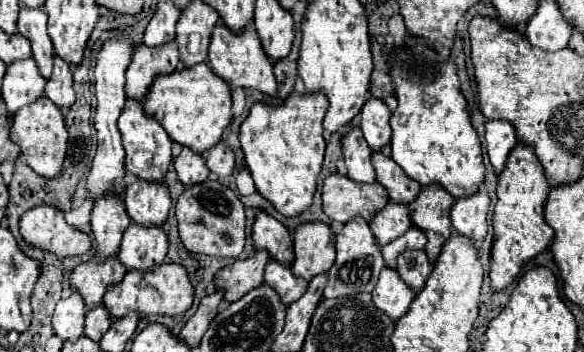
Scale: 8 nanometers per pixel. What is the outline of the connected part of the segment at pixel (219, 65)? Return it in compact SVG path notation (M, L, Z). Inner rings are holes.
M217 24L211 34L209 44L209 66L217 76L221 76L231 88L257 88L269 96L275 96L275 76L273 76L273 62L265 54L259 34L253 26L247 26L239 34L233 34L233 30L225 28L225 24Z

